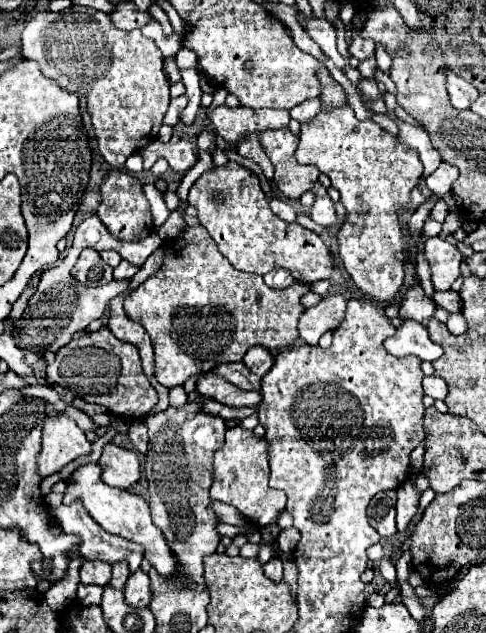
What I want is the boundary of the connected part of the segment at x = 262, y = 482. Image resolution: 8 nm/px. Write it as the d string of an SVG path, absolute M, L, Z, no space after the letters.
M241 426L229 428L225 434L225 444L219 448L219 452L215 452L211 498L235 506L257 528L271 526L285 510L285 492L269 488L267 482L269 482L269 462L265 440L255 436L253 430L245 430Z

